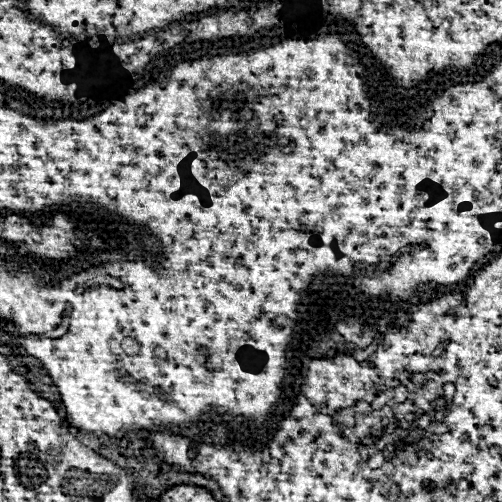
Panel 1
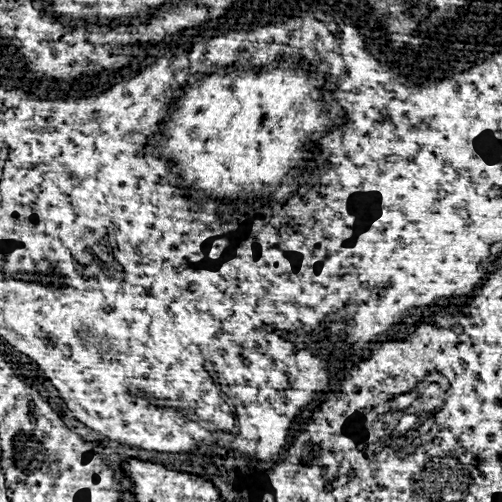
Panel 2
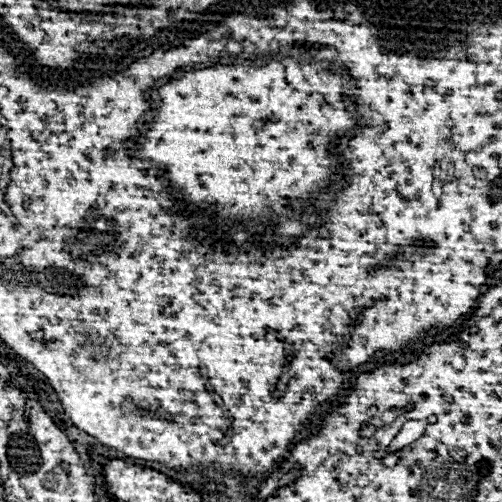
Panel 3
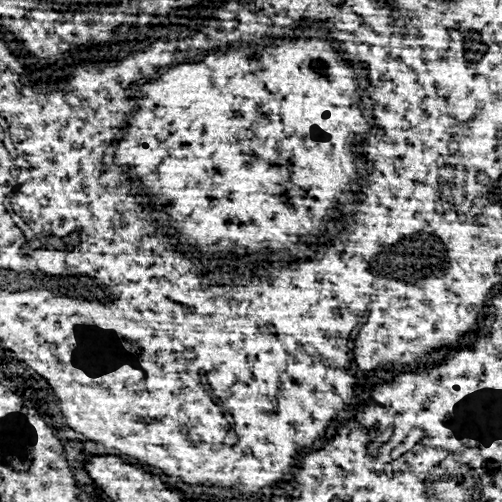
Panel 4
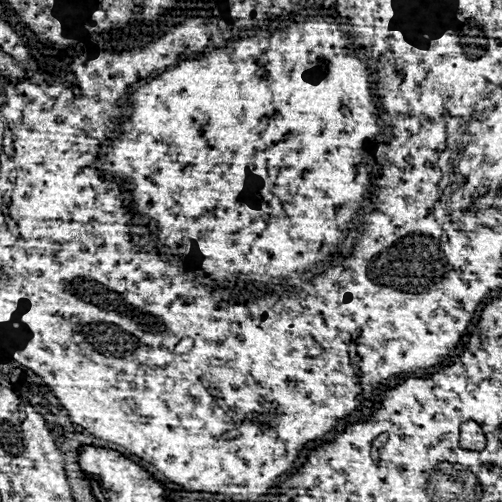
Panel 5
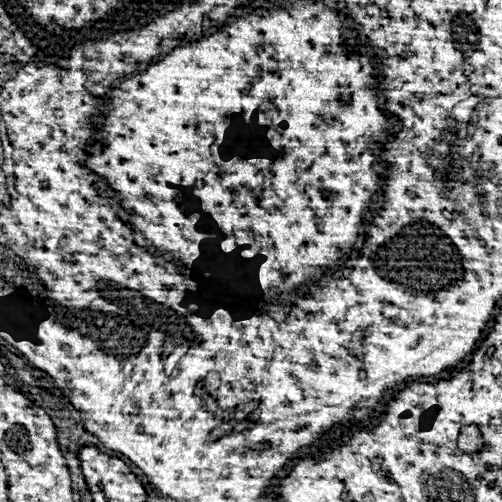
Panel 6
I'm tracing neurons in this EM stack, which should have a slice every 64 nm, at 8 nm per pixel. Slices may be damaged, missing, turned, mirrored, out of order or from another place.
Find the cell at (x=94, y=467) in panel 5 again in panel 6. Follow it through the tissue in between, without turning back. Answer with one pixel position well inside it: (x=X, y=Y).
(x=116, y=490)

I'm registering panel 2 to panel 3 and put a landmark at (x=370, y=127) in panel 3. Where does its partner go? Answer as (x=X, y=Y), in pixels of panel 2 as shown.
(x=367, y=130)

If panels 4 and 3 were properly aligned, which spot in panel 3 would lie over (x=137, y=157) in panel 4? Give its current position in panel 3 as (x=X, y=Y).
(x=141, y=158)

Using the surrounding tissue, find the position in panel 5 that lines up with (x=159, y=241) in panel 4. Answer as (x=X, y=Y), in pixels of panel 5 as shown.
(x=161, y=241)

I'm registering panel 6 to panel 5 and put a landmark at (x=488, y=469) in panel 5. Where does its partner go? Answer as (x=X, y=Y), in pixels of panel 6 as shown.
(x=486, y=472)

